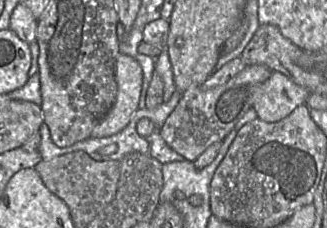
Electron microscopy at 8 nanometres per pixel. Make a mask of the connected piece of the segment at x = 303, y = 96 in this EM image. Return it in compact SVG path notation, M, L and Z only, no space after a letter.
M272 71L271 76L258 88L254 94L252 109L257 113L257 118L264 122L275 123L301 105L306 105L310 92L304 87L294 83L280 72Z

